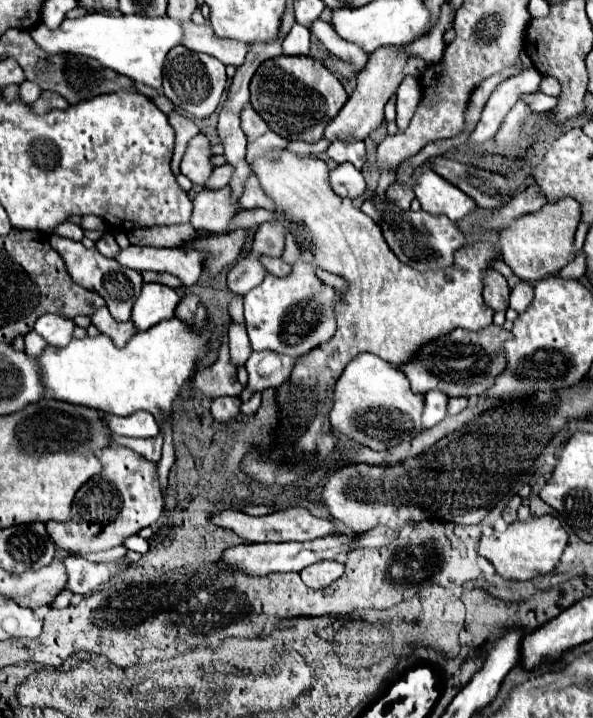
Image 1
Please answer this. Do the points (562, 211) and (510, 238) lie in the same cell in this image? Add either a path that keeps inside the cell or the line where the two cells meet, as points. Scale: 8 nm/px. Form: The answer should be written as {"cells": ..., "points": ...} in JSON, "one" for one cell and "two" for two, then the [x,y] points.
{"cells":"one","points":[[536,223]]}

